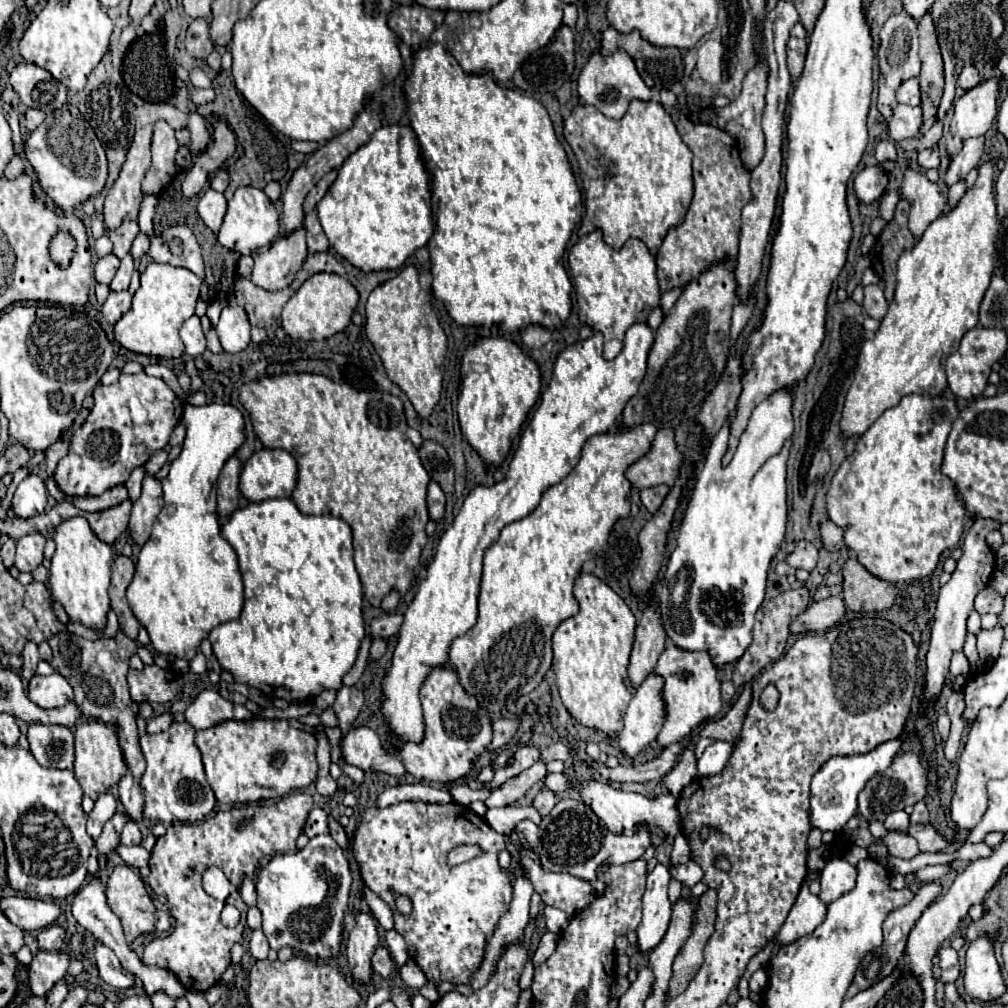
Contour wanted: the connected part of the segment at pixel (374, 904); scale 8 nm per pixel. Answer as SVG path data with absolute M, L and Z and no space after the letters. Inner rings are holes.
M364 887L364 893L366 893L366 901L368 901L374 917L378 919L378 923L380 923L386 931L392 929L392 911L390 911L390 907L388 907L378 895L374 895L368 887Z

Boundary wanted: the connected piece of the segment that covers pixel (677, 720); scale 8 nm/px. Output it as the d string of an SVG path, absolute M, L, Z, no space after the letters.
M668 643L664 653L658 659L654 673L658 673L658 677L664 679L662 701L666 705L666 721L662 725L662 731L656 737L658 747L668 747L670 743L678 743L684 737L690 737L696 727L700 727L704 721L716 717L718 711L722 709L718 669L710 661L706 651L690 653L690 651L682 651L676 645Z

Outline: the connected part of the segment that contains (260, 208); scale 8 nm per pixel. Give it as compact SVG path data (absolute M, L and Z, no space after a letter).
M238 187L234 197L228 201L228 211L224 223L218 231L218 243L226 249L238 251L242 255L250 255L252 251L270 245L278 235L278 211L264 195L264 191L254 187Z

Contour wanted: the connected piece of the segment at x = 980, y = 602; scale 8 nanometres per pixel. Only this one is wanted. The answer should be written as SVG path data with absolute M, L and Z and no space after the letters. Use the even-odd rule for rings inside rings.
M984 587L978 595L976 595L976 611L978 613L1000 613L1002 611L1002 595L994 589L994 587Z

